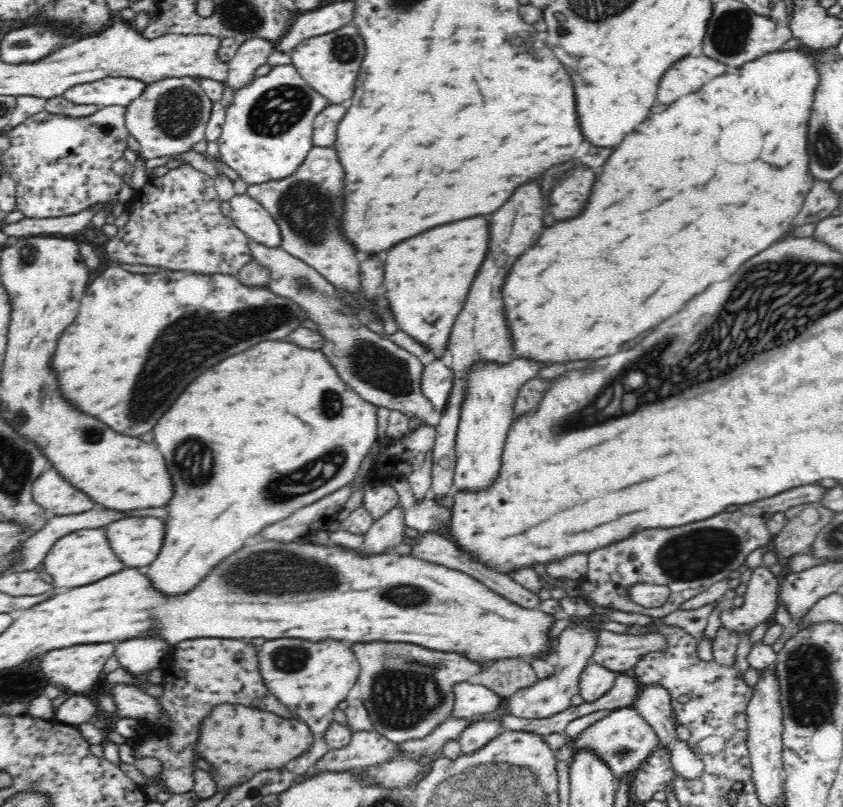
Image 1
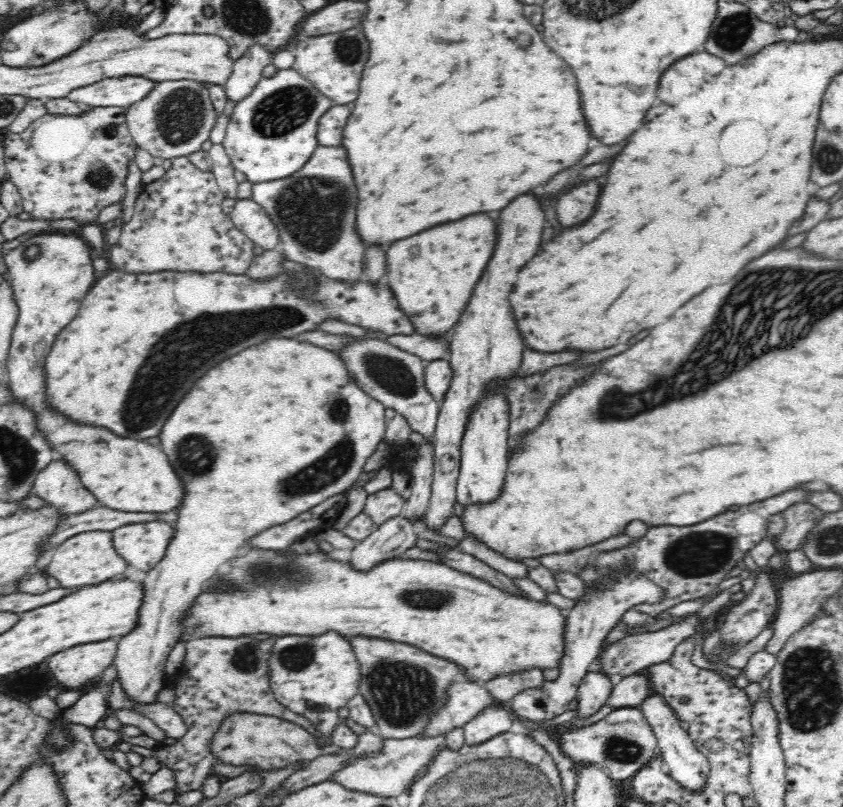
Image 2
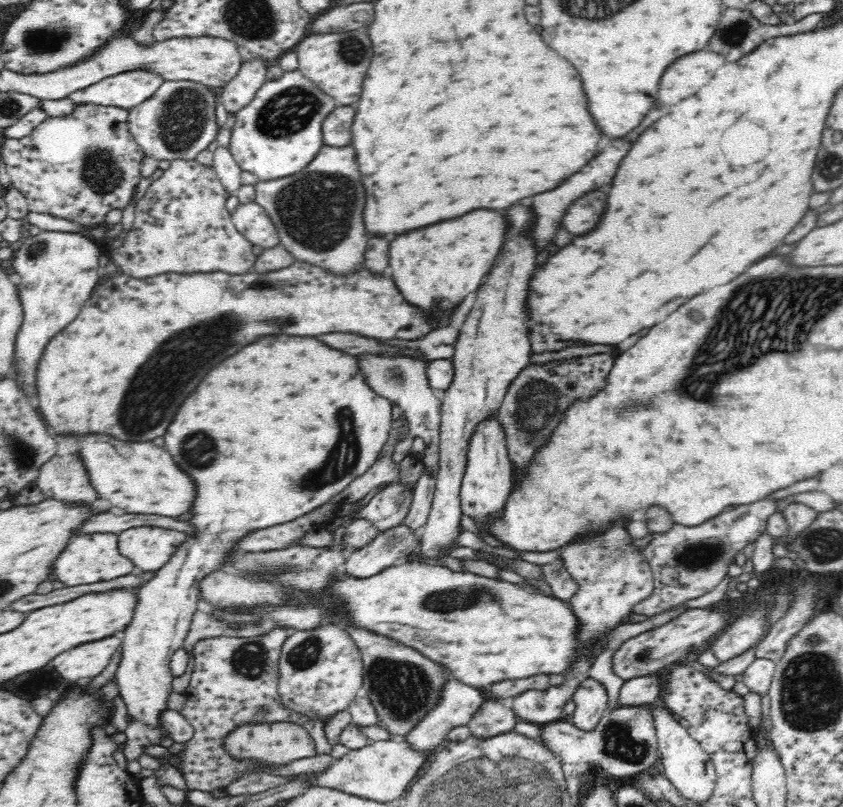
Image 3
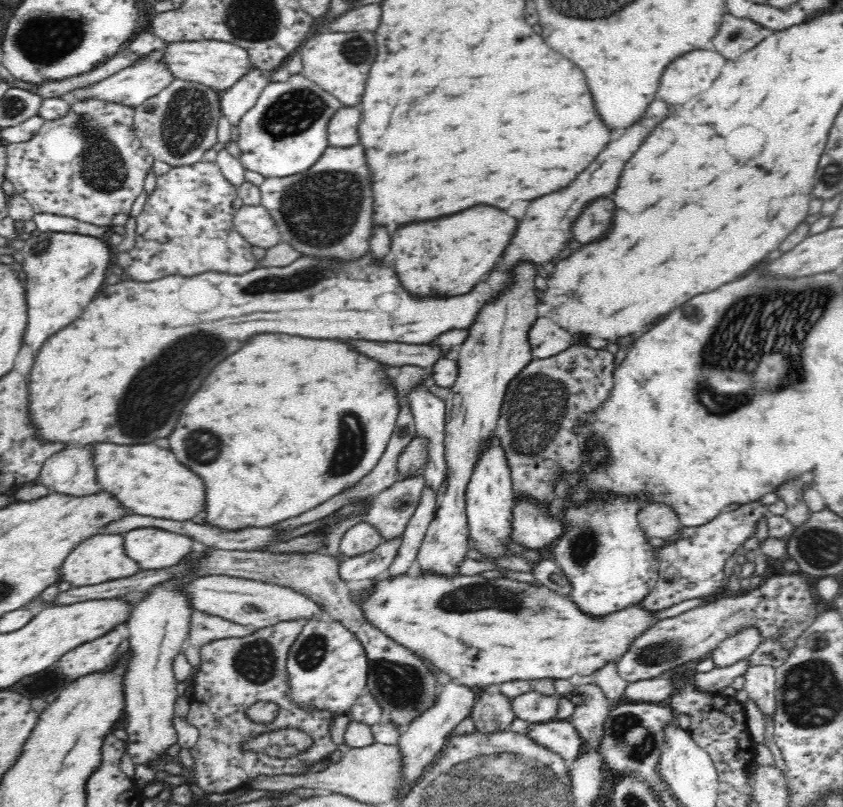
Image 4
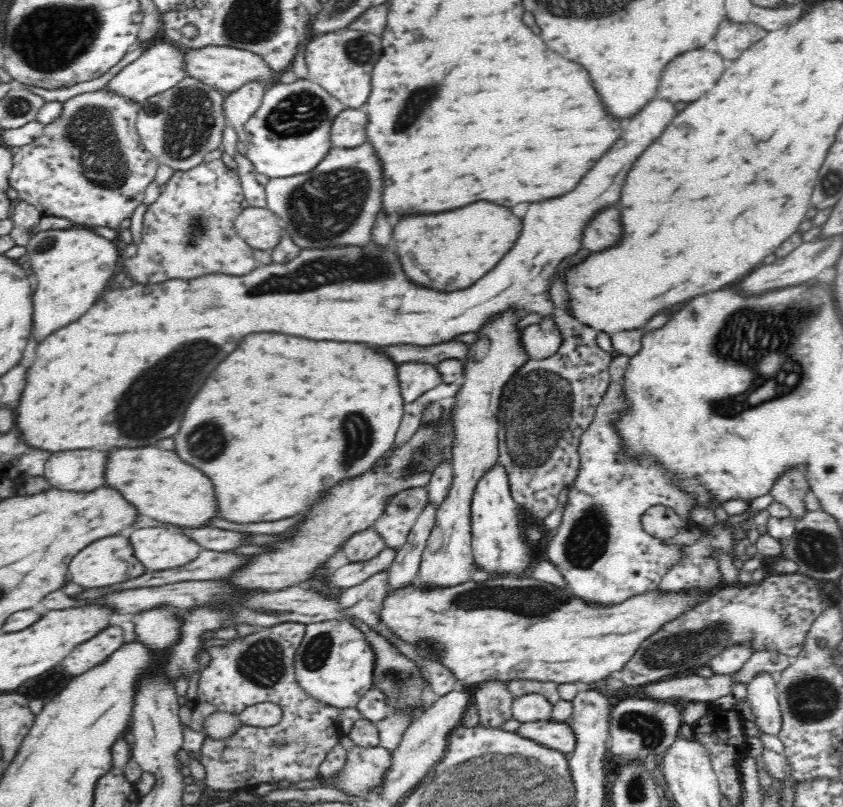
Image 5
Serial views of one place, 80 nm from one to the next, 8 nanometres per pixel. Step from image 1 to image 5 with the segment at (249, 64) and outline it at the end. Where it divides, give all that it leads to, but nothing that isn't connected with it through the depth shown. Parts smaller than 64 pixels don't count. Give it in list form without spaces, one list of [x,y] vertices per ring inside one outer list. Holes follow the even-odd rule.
[[[248,83],[236,92],[225,94],[223,105],[228,125],[240,133],[248,119],[258,112],[267,89],[262,83]]]

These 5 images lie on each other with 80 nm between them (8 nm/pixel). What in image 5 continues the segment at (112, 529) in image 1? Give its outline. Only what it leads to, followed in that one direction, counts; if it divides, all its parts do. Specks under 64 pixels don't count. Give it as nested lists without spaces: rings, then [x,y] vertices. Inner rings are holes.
[[[178,527],[140,528],[132,532],[130,540],[136,558],[148,571],[165,571],[186,566],[205,550]]]

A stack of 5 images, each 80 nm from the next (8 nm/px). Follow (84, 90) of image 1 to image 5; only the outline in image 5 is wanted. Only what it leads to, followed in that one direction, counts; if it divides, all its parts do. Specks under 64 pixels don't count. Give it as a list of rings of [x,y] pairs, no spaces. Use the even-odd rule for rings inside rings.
[[[161,39],[144,50],[137,60],[120,70],[107,86],[111,90],[115,90],[116,94],[142,104],[148,97],[160,94],[183,80],[187,76],[186,63],[187,55],[184,48],[171,41]]]

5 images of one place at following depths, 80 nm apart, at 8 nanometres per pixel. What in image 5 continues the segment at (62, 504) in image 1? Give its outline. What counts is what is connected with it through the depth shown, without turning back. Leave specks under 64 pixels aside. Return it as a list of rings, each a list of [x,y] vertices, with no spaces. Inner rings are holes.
[[[96,450],[56,452],[47,460],[44,476],[54,488],[90,492],[106,484],[106,454]]]

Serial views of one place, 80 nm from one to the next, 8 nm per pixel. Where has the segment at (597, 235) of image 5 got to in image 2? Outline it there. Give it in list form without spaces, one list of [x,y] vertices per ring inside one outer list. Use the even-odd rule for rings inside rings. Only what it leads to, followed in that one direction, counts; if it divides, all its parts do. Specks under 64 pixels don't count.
[[[590,180],[588,184],[582,184],[578,188],[572,188],[566,194],[560,194],[556,202],[556,210],[562,226],[570,228],[586,222],[596,210],[598,196],[600,196],[600,186],[596,184],[596,180]]]

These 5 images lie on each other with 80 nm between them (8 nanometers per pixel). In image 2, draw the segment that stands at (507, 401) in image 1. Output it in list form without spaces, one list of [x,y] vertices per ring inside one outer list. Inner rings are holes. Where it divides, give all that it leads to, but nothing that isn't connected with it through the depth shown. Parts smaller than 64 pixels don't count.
[[[525,350],[520,368],[516,372],[516,377],[526,377],[536,375],[538,372],[547,372],[552,366],[574,362],[586,354],[582,352],[558,352],[558,354],[544,354],[544,352],[534,352]],[[506,387],[488,395],[470,415],[462,437],[461,461],[457,480],[457,502],[468,505],[486,504],[500,496],[506,480],[510,447],[508,441],[508,403]]]

